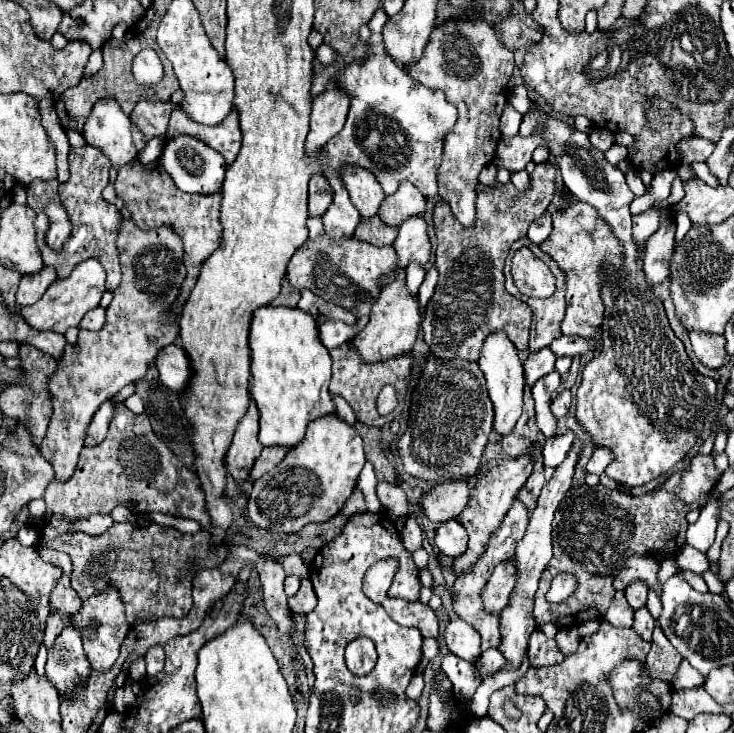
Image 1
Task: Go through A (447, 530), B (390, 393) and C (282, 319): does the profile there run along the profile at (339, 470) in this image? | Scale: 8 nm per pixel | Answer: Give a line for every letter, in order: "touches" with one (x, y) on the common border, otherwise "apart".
A: apart
B: apart
C: touches (307, 426)

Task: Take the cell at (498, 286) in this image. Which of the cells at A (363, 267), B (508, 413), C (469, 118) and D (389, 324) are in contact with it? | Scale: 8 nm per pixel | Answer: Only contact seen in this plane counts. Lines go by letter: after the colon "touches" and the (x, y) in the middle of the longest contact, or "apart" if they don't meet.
A: apart
B: touches (506, 334)
C: touches (457, 218)
D: touches (421, 317)

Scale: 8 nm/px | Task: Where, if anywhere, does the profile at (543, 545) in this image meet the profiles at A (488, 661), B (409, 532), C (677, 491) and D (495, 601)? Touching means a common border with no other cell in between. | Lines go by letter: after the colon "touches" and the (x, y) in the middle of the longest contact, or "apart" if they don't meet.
A: touches (502, 656)
B: apart
C: touches (548, 562)
D: touches (512, 587)

